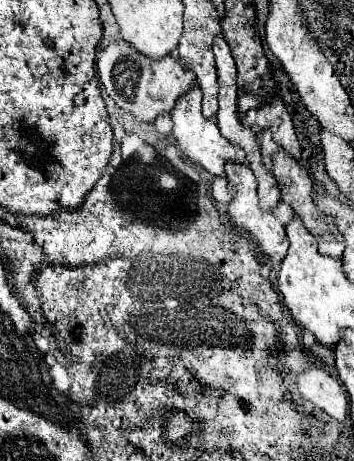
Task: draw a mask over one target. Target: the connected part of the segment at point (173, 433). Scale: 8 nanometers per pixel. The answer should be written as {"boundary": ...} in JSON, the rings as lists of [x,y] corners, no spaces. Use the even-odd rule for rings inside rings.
{"boundary":[[[173,413],[165,423],[165,439],[169,443],[179,443],[193,431],[193,427],[193,421],[185,417],[185,413]]]}

